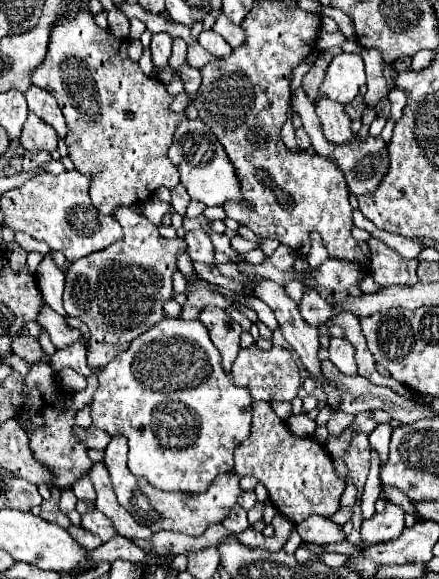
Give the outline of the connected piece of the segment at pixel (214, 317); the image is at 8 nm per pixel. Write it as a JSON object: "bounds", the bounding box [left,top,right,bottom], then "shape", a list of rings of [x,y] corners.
{"bounds":[199,307,241,373],"shape":[[[205,307],[205,311],[201,311],[199,315],[199,321],[209,329],[209,337],[221,353],[221,367],[229,373],[241,349],[239,347],[239,335],[241,335],[239,323],[235,323],[231,315],[219,307]]]}

